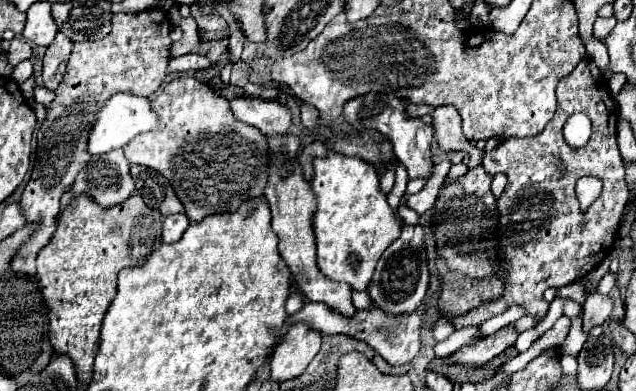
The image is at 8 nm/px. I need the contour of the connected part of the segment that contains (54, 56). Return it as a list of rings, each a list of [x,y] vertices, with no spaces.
[[[57,33],[55,41],[47,47],[47,53],[43,57],[43,85],[47,89],[57,89],[71,49],[73,43],[63,33]]]

